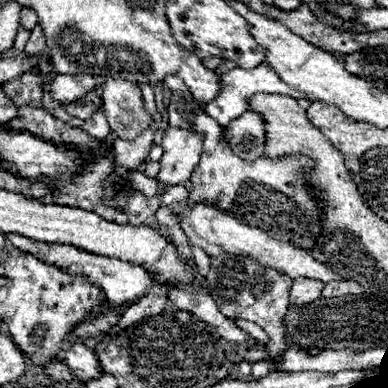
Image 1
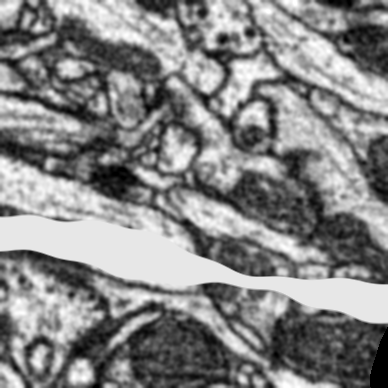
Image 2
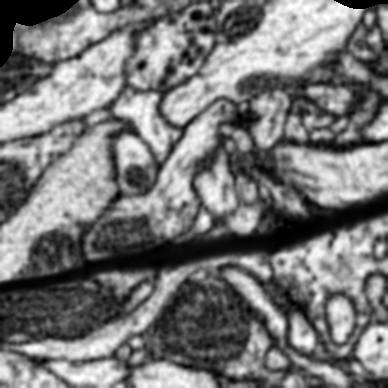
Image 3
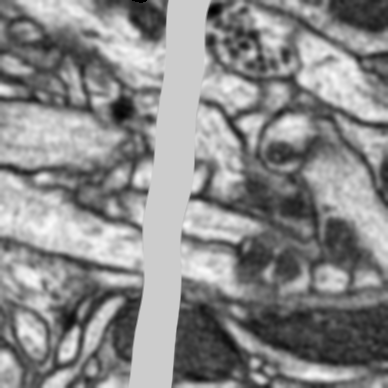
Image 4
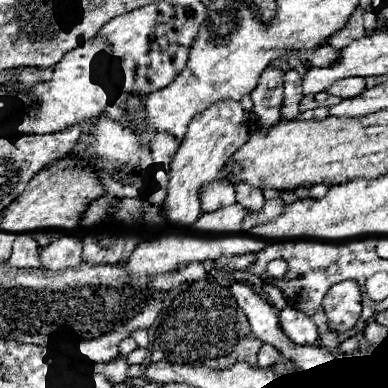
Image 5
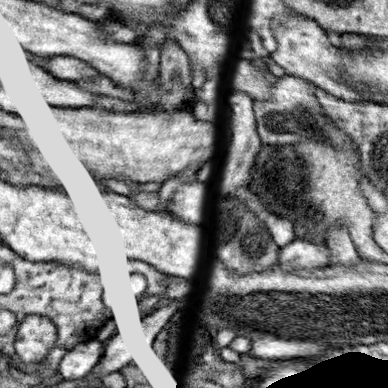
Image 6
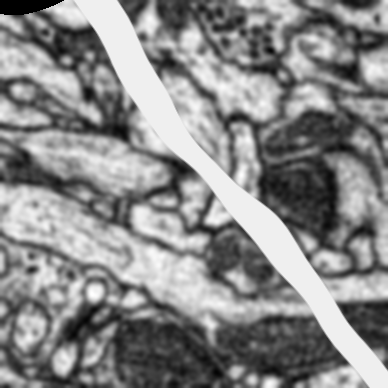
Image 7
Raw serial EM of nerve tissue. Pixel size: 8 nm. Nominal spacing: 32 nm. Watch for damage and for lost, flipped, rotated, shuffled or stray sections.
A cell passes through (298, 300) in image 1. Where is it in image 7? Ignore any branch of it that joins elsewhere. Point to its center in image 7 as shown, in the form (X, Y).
(327, 262)

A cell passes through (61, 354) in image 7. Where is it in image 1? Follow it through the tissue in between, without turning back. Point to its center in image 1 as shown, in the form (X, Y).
(83, 363)

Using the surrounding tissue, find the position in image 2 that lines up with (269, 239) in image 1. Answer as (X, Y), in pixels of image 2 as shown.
(269, 228)

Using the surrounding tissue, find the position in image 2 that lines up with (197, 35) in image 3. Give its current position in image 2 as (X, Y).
(197, 6)

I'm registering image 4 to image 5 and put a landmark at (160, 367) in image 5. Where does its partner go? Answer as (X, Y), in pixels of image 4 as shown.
(234, 387)

